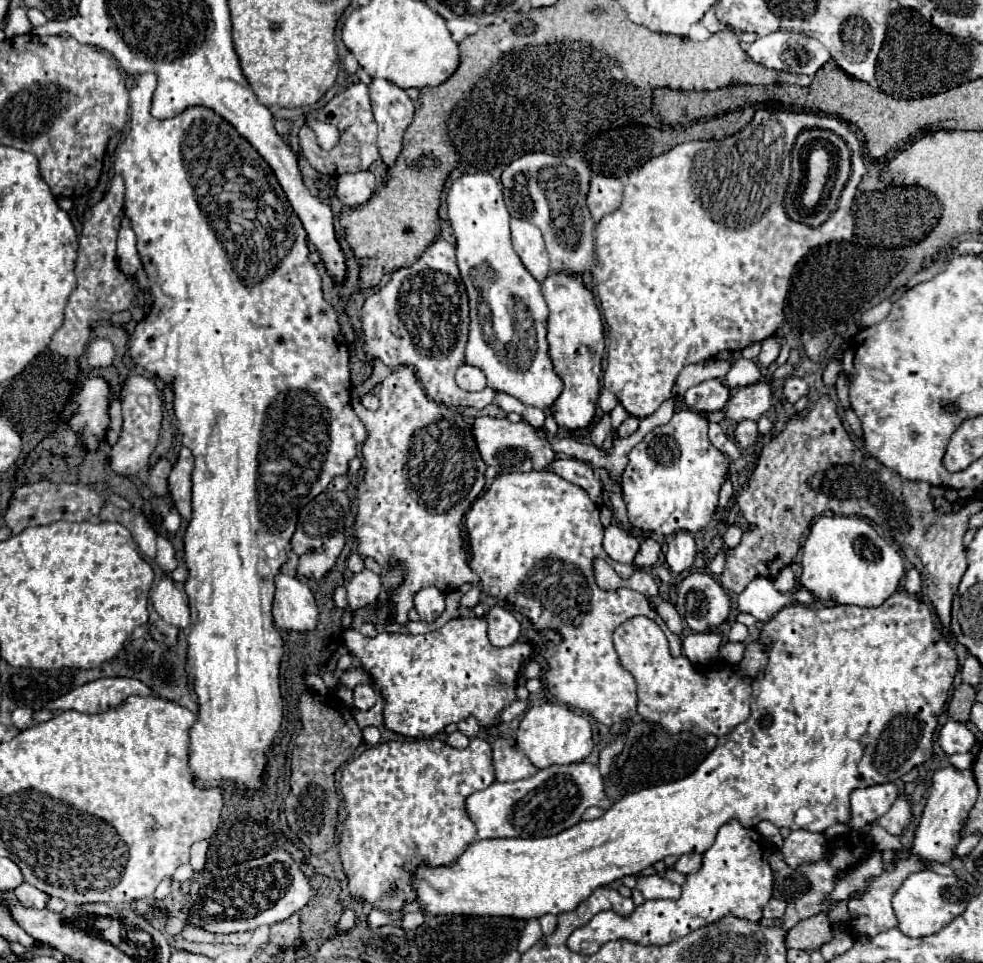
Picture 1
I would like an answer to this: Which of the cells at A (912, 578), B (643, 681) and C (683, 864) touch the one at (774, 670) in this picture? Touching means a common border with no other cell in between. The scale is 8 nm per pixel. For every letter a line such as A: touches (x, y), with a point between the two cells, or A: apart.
A: touches (909, 592)
B: touches (750, 688)
C: touches (690, 852)

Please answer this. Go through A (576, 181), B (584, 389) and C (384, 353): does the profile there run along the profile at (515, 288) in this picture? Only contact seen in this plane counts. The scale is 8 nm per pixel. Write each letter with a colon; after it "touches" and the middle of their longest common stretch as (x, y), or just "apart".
A: touches (503, 196)
B: touches (547, 345)
C: touches (467, 300)

